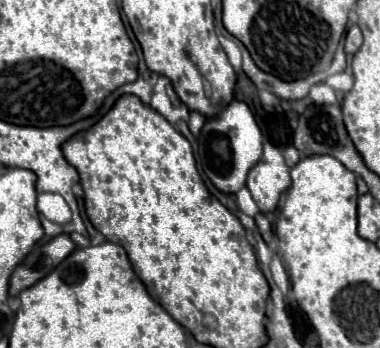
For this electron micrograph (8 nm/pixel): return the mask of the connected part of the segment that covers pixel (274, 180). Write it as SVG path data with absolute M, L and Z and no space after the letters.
M266 144L260 162L250 170L246 182L246 188L250 190L262 214L274 212L278 208L280 196L288 190L288 184L290 168L286 166L280 150L272 144Z

